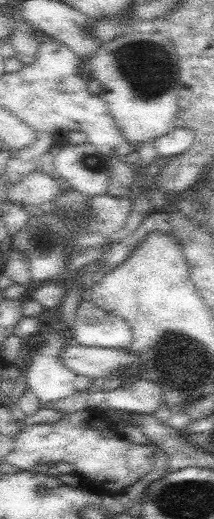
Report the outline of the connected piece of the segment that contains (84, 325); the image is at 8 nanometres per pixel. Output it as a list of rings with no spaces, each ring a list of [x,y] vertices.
[[[92,299],[82,300],[73,323],[74,340],[80,346],[125,349],[133,341],[132,327],[120,315],[107,311]]]

